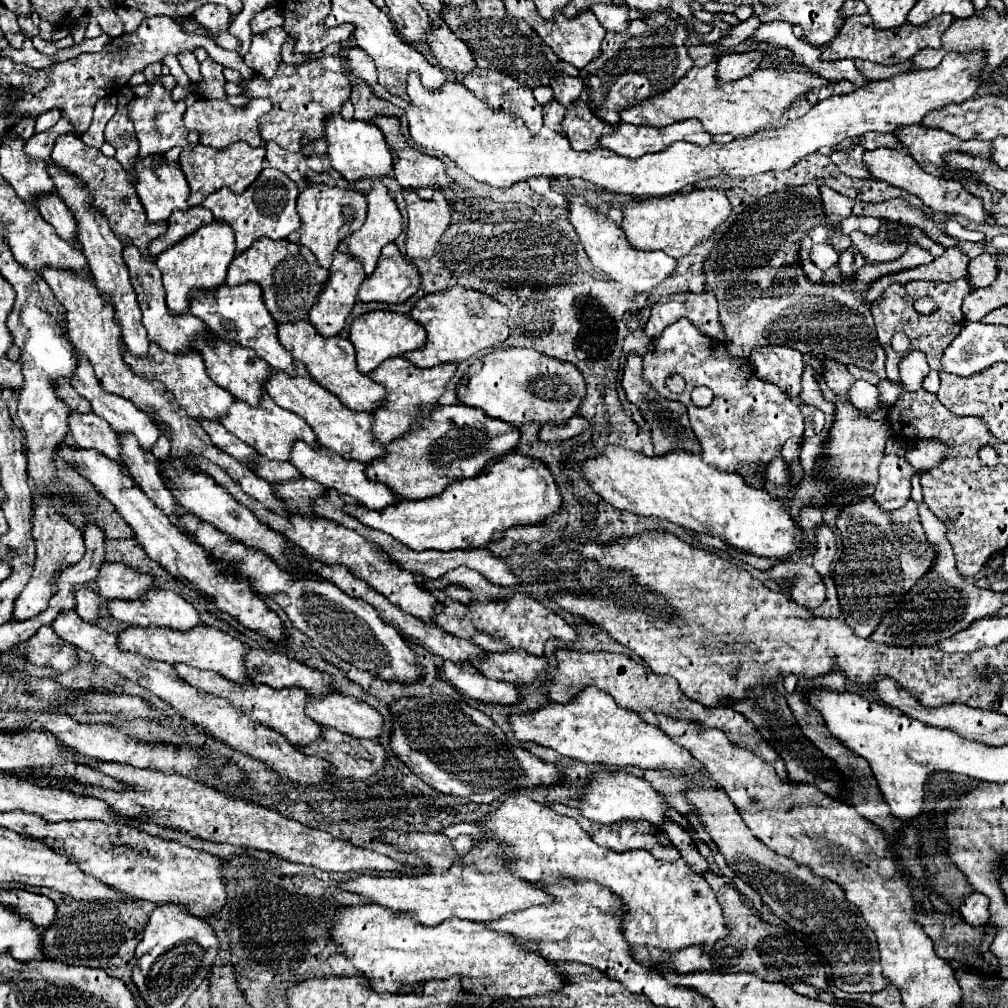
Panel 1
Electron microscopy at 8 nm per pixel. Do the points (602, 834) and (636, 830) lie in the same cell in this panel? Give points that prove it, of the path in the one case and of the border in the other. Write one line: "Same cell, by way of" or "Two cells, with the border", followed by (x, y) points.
Same cell, by way of (621, 846), (631, 829)

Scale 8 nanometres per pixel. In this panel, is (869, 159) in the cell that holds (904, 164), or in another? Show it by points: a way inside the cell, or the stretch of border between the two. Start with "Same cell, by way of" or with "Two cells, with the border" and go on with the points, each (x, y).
Same cell, by way of (886, 160)

